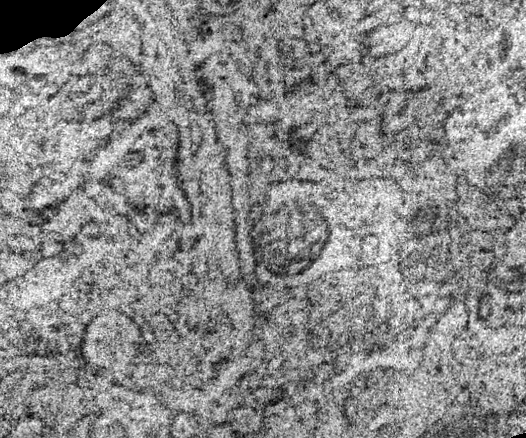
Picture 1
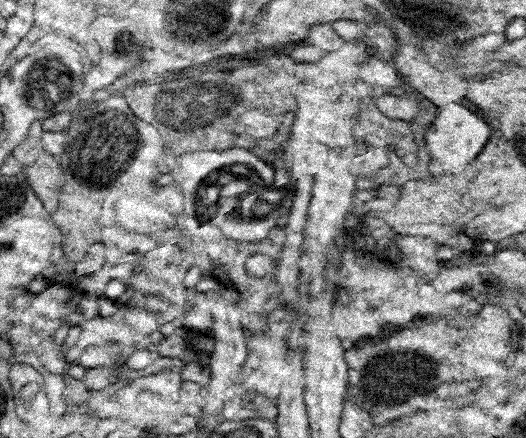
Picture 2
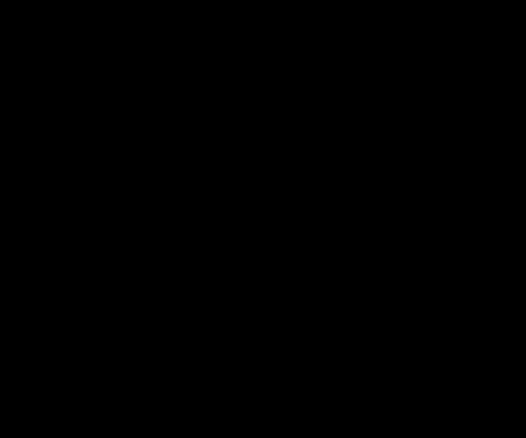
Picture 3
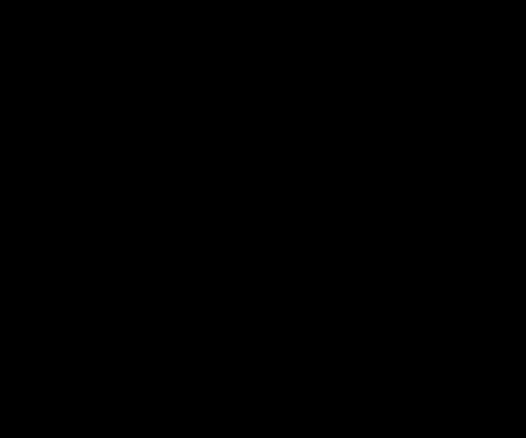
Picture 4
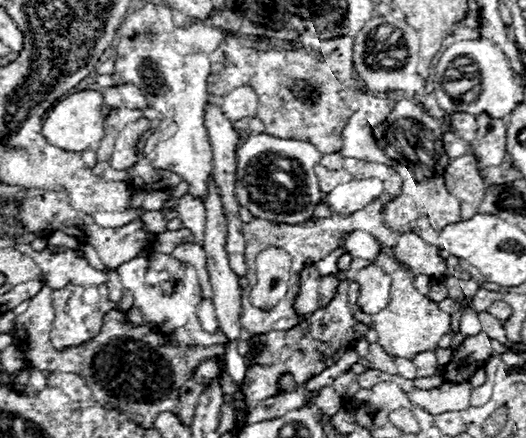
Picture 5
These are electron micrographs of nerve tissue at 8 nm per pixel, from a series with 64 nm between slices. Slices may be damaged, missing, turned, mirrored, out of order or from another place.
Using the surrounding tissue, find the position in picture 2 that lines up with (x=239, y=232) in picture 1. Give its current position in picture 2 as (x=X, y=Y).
(x=302, y=210)

